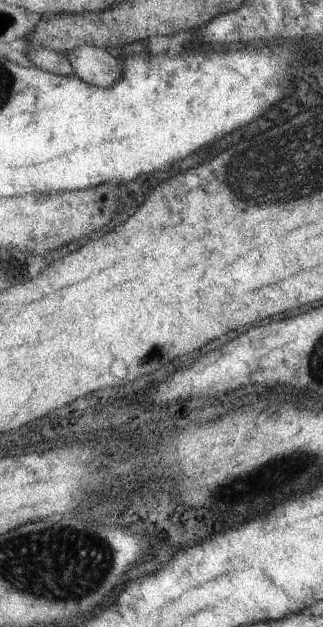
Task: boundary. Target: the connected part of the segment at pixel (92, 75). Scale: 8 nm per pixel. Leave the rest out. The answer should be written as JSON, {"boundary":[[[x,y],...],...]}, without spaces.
{"boundary":[[[83,46],[66,55],[79,79],[85,83],[111,87],[121,77],[122,59],[111,56],[105,48]]]}

